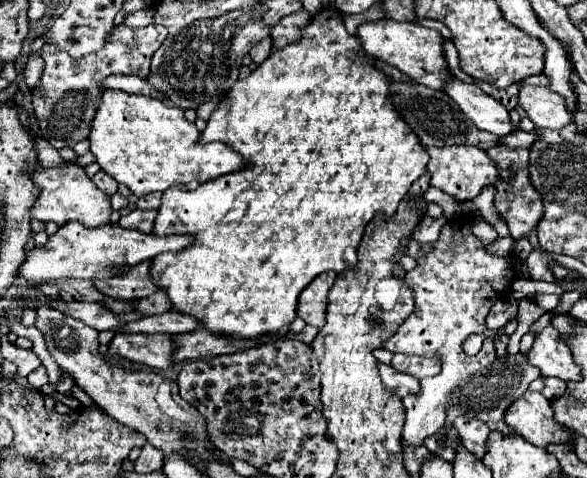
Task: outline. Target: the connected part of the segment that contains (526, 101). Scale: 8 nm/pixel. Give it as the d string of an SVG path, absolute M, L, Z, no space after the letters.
M523 85L519 91L519 105L537 129L563 129L571 123L565 99L549 87Z

